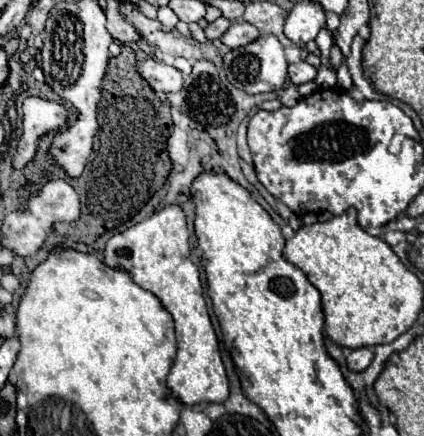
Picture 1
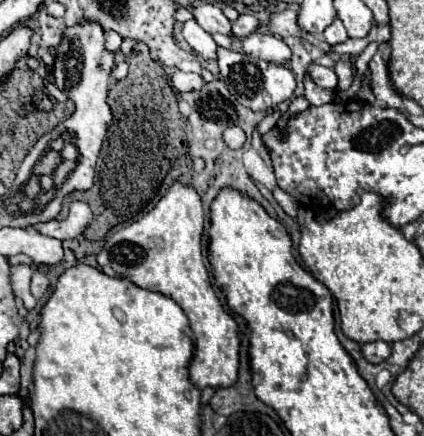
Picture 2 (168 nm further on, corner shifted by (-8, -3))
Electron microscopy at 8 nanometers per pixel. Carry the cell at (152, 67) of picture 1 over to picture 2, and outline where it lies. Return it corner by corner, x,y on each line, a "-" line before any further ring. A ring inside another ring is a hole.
174,72
172,84
178,92
190,92
190,90
200,90
204,86
204,80
200,74
188,74
188,72

